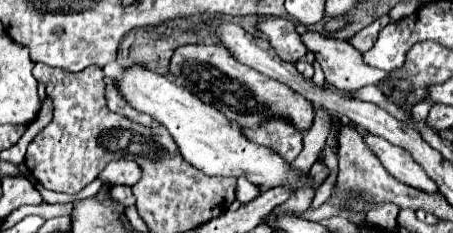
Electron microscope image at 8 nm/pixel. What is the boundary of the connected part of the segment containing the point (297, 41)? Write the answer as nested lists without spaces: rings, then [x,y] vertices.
[[[263,17],[257,23],[257,29],[267,35],[275,53],[285,61],[299,61],[305,57],[307,47],[301,41],[301,35],[295,31],[295,23],[285,17]]]

